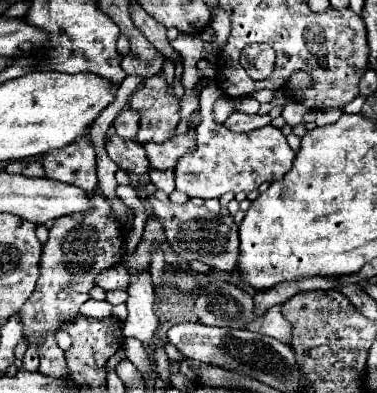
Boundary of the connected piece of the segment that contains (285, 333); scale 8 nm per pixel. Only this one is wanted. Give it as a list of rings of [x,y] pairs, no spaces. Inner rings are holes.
[[[281,304],[271,306],[265,316],[257,318],[257,322],[249,322],[247,328],[251,332],[259,332],[259,334],[277,338],[285,344],[291,344],[291,340],[293,340],[293,326],[285,320],[285,316],[281,312]]]

